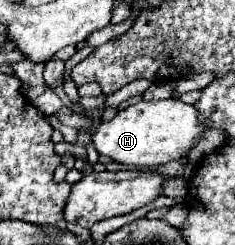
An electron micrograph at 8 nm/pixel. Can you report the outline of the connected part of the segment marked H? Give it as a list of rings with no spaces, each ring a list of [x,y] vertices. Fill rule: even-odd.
[[[177,98],[137,102],[125,110],[119,110],[113,120],[101,122],[91,132],[91,142],[101,156],[109,156],[121,164],[133,166],[157,166],[183,158],[195,140],[205,132],[199,126],[197,110],[191,104],[183,104]]]

